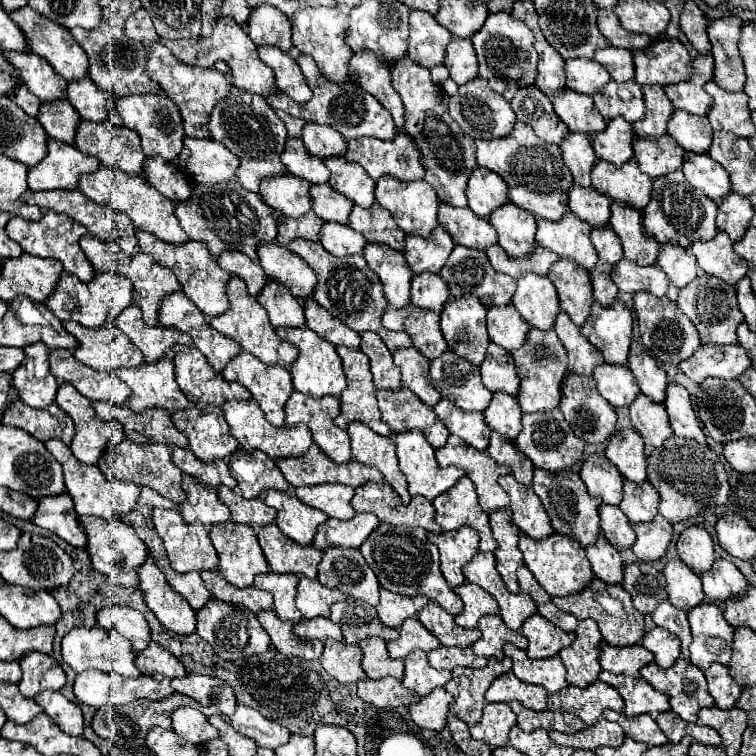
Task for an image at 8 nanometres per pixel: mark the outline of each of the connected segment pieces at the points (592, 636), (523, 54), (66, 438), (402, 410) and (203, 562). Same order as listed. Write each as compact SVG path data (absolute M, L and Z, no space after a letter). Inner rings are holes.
M580 620L576 626L576 640L560 650L560 658L568 672L568 684L588 688L598 680L598 644L602 642L598 624L594 620Z
M498 12L498 14L490 14L486 18L486 26L482 26L482 30L478 30L478 34L474 34L472 38L476 56L478 56L478 64L480 64L480 78L484 78L488 82L488 86L502 94L508 102L514 98L514 94L520 88L526 88L530 84L534 84L536 80L536 50L532 46L532 32L530 28L516 20L514 16L506 14L506 12Z
M16 400L6 408L2 416L2 424L22 428L42 442L58 438L68 446L72 444L74 434L76 434L74 422L56 404L52 404L46 410L34 410L26 406L24 402Z
M400 388L398 392L378 390L376 396L382 420L394 432L408 432L418 428L434 450L446 446L450 432L446 430L442 420L434 414L434 410L430 410L412 390L408 388Z
M154 510L152 512L152 522L156 532L160 534L160 538L164 540L164 548L168 552L168 560L170 566L176 572L204 572L204 570L218 570L218 556L216 550L212 546L212 540L208 536L206 526L202 526L202 522L194 522L194 524L186 524L182 522L182 516L178 510Z

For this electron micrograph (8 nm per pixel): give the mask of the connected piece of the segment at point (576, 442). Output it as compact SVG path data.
M552 410L550 414L524 414L522 426L524 428L516 438L516 444L532 460L536 468L544 468L548 472L560 472L572 468L578 460L582 460L584 442L570 430L560 410Z

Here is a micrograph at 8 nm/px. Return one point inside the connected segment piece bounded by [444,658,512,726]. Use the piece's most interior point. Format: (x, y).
(467, 686)

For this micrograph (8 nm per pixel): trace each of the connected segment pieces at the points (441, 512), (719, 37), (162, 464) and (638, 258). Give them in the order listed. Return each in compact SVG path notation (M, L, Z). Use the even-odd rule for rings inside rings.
M462 478L458 486L450 488L446 494L440 494L434 502L436 522L442 530L458 530L470 526L480 536L480 552L494 552L496 542L490 534L488 514L478 506L478 494L470 478Z
M726 16L708 26L708 38L712 42L712 56L716 64L714 82L728 92L742 92L746 82L744 62L738 50L742 24L740 16Z
M128 438L120 442L114 448L108 448L106 456L114 468L114 478L124 482L134 482L136 486L148 486L156 490L160 496L170 498L176 504L182 504L186 500L186 494L182 494L182 472L172 464L170 460L170 446L138 446L130 442Z
M614 202L610 226L622 240L626 260L632 260L640 266L650 266L656 262L660 244L654 240L654 236L646 234L640 210Z

